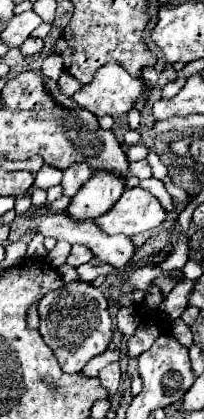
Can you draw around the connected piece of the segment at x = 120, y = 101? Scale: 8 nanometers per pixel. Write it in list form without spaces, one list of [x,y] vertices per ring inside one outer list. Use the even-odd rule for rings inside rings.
[[[108,62],[96,72],[94,80],[82,86],[72,98],[98,118],[106,114],[122,116],[136,106],[140,94],[150,94],[150,90],[144,78],[130,76],[118,62]]]

